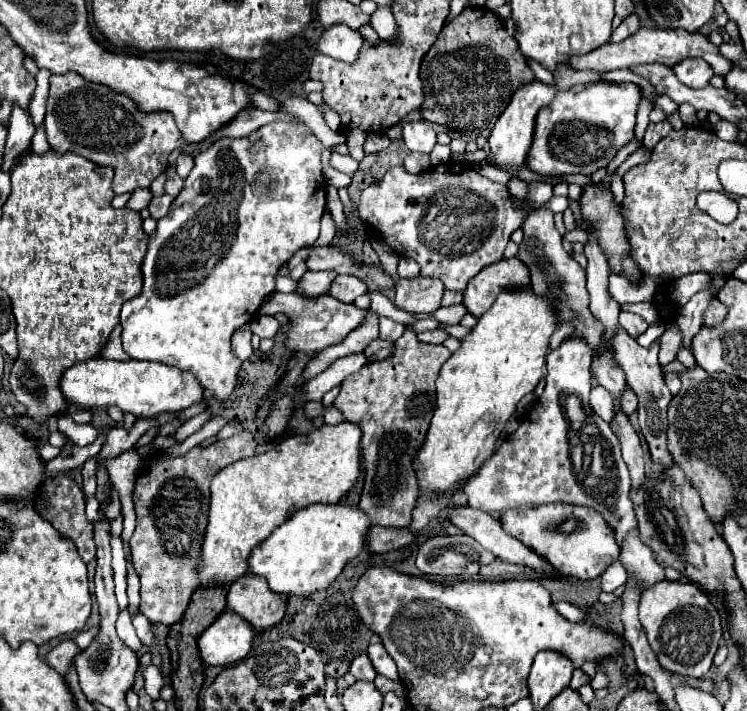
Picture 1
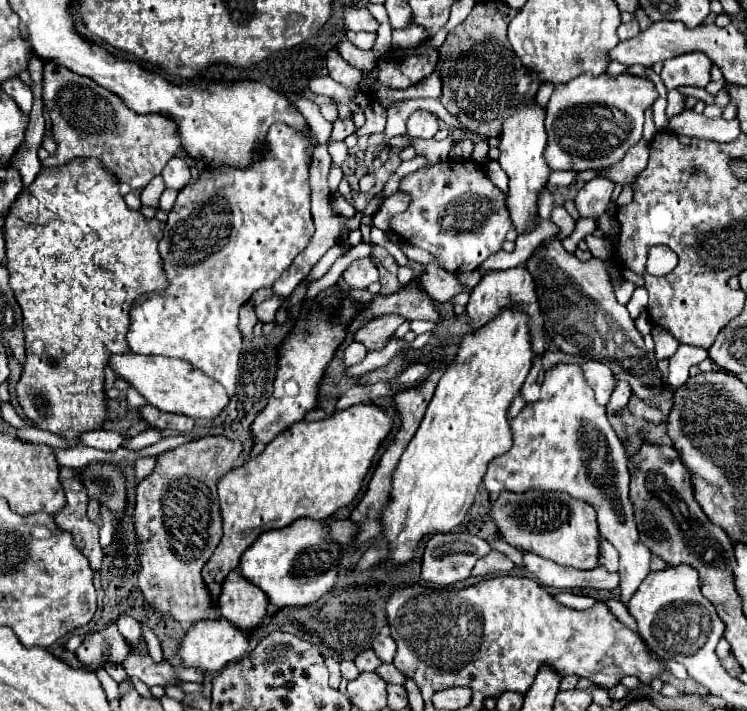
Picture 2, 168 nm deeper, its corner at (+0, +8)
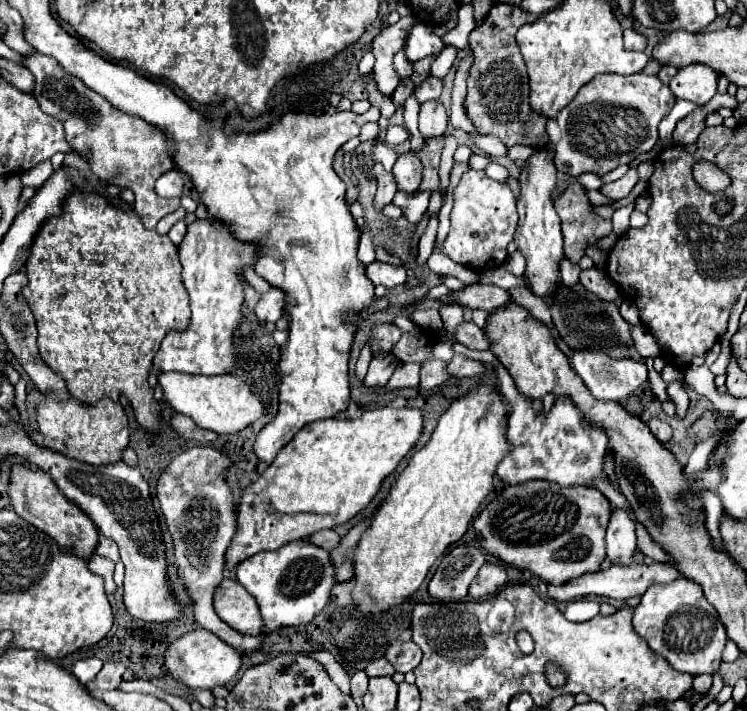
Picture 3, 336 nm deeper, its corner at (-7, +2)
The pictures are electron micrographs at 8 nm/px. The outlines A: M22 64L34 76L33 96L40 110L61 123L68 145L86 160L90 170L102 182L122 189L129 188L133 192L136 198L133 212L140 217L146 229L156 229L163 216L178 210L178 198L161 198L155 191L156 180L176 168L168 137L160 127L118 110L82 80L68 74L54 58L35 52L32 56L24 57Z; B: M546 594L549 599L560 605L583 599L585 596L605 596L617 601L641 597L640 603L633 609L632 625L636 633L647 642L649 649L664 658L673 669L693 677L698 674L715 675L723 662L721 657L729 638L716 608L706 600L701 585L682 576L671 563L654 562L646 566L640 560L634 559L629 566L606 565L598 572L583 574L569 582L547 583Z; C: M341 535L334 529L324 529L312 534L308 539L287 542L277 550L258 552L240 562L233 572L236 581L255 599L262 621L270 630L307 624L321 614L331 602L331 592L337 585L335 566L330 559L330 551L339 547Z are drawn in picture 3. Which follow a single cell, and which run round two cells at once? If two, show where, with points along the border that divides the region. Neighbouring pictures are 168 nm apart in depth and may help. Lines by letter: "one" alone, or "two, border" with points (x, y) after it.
A: one
B: two, border (680, 576), (668, 582), (653, 583), (640, 596)
C: two, border (306, 539), (318, 545), (329, 552)

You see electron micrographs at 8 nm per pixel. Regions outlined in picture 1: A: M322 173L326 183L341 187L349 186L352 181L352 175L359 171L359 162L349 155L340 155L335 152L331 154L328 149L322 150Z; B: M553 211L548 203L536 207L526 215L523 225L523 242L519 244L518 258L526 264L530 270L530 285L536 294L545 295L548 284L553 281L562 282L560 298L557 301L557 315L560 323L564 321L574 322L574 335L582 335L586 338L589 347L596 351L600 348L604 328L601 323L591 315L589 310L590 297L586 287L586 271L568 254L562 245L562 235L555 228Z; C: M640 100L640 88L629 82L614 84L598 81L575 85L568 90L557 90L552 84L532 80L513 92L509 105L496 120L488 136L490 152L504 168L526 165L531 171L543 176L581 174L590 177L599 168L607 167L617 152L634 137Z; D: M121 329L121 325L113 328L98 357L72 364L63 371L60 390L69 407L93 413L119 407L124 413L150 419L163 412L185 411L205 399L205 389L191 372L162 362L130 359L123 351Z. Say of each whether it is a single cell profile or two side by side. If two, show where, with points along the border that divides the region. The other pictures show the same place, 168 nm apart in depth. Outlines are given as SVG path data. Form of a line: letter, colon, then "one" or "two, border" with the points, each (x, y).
A: two, border (332, 154), (328, 161), (336, 169), (350, 176)
B: one
C: two, border (558, 90), (553, 98), (535, 116), (531, 145), (525, 157), (525, 164)
D: two, border (98, 357), (118, 360), (129, 359)

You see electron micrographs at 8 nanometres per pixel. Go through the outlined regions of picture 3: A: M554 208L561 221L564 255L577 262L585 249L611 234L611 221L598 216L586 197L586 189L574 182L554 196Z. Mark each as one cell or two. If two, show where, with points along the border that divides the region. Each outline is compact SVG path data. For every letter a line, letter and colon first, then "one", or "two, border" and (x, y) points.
A: one

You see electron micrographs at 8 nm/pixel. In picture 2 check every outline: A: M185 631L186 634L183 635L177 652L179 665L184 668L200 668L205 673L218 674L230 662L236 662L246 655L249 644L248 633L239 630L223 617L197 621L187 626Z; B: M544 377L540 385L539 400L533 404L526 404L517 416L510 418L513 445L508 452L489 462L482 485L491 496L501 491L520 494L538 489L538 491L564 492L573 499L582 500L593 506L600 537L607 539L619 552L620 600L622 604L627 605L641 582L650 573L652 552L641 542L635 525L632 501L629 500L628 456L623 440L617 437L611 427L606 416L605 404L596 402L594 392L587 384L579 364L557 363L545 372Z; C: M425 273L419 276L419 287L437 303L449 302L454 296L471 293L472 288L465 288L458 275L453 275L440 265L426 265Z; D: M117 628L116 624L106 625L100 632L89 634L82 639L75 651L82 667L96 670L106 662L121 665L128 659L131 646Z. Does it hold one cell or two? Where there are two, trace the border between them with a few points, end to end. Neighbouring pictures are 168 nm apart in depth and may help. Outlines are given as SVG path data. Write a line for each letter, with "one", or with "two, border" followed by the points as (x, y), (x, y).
A: one
B: one
C: one
D: one

